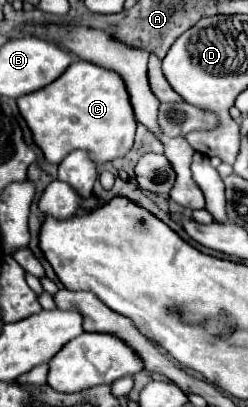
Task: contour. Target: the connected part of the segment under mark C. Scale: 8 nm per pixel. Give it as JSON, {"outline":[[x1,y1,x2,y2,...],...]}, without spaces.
{"outline":[[75,60,49,86,17,98,17,106,49,164,59,164,71,150,83,150,97,166,103,166,125,156,133,146,137,122,123,80,93,62]]}

